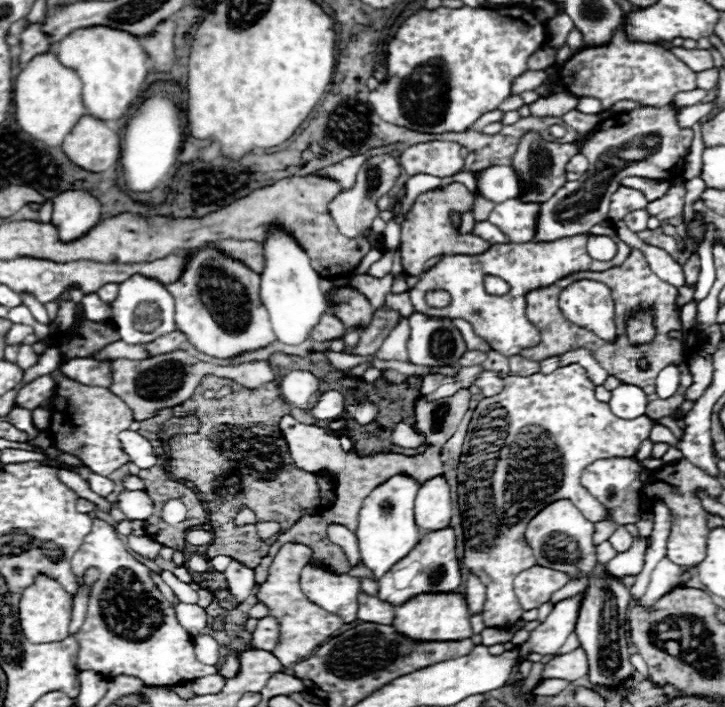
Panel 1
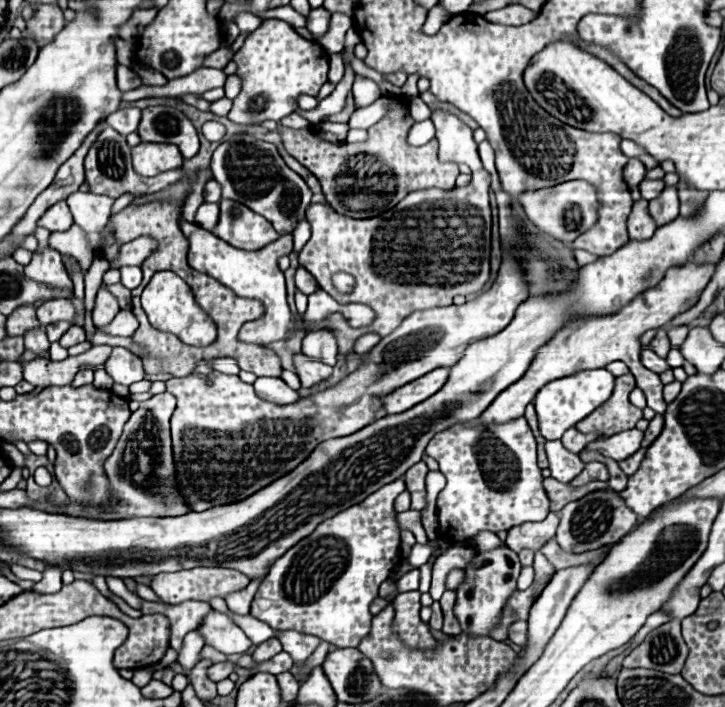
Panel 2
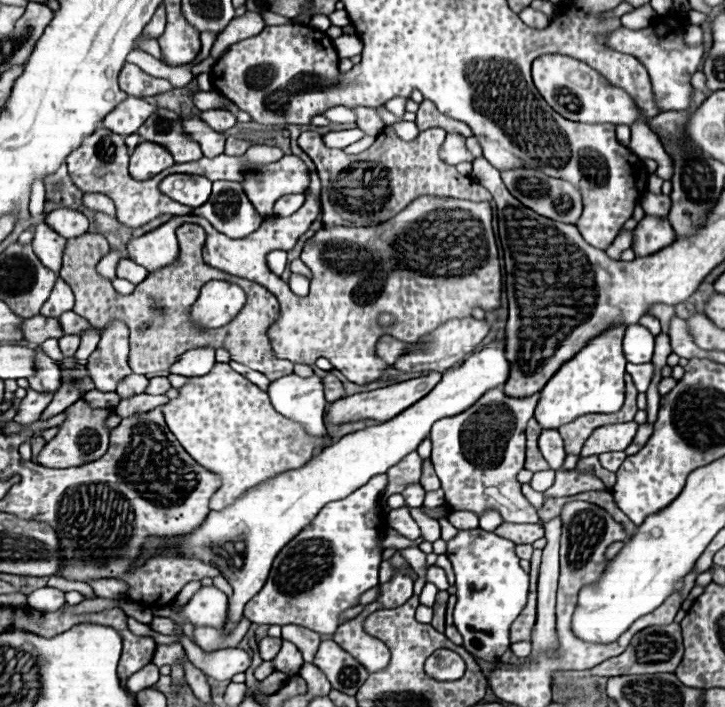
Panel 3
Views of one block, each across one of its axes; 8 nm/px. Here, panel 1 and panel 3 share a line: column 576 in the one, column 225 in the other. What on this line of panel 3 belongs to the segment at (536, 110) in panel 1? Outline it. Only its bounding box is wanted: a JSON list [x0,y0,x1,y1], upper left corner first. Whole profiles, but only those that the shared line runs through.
[194,92,228,110]

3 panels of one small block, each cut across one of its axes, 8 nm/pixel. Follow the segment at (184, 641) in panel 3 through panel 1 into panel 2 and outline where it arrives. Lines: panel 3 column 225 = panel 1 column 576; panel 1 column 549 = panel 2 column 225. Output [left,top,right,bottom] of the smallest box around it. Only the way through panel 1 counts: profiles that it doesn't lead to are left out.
[208,662,234,682]

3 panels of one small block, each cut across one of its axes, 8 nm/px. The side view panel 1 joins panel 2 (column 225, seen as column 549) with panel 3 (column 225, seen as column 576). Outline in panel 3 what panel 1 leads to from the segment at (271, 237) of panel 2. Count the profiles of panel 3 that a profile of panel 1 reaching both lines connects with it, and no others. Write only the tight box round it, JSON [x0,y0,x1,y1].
[194,180,262,238]

